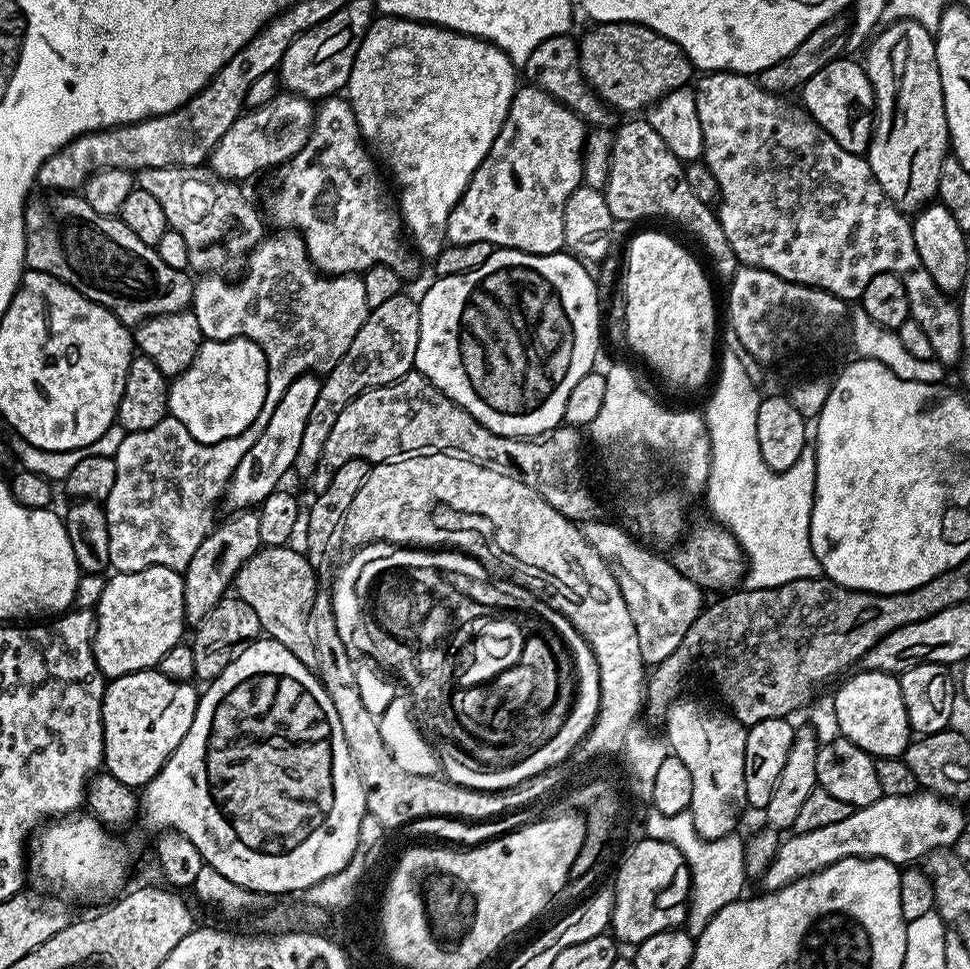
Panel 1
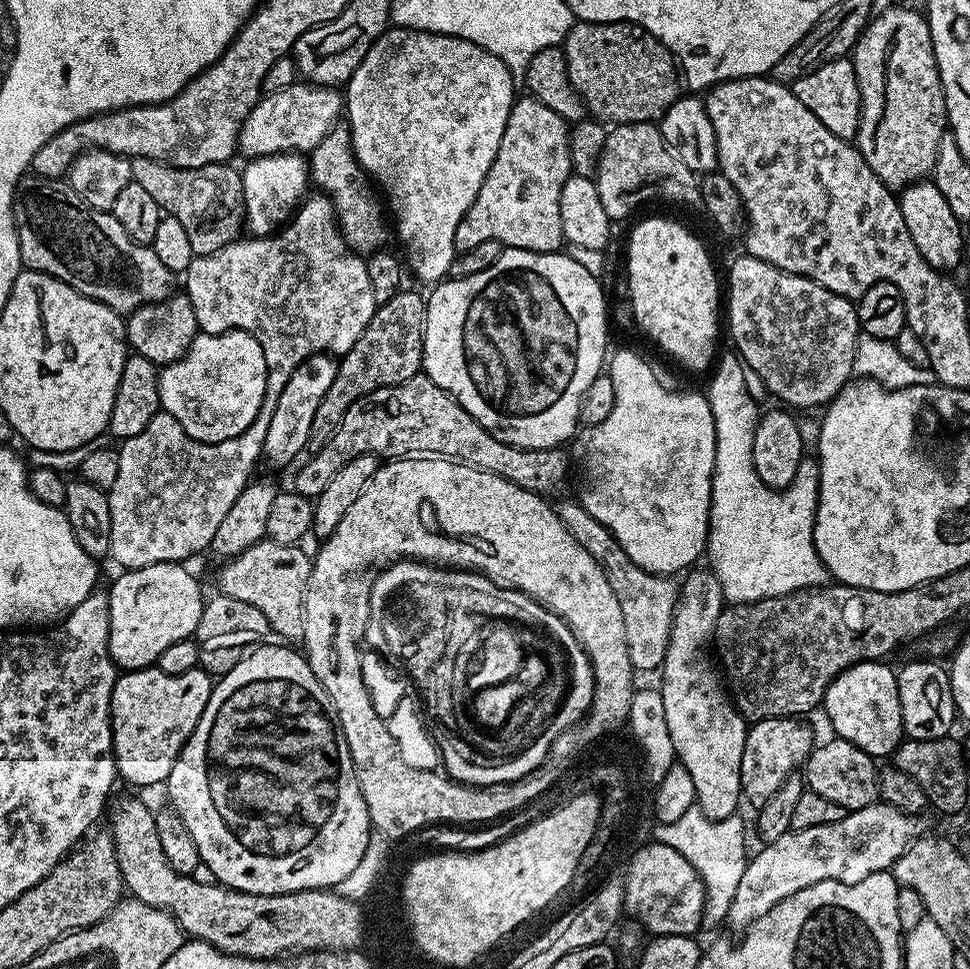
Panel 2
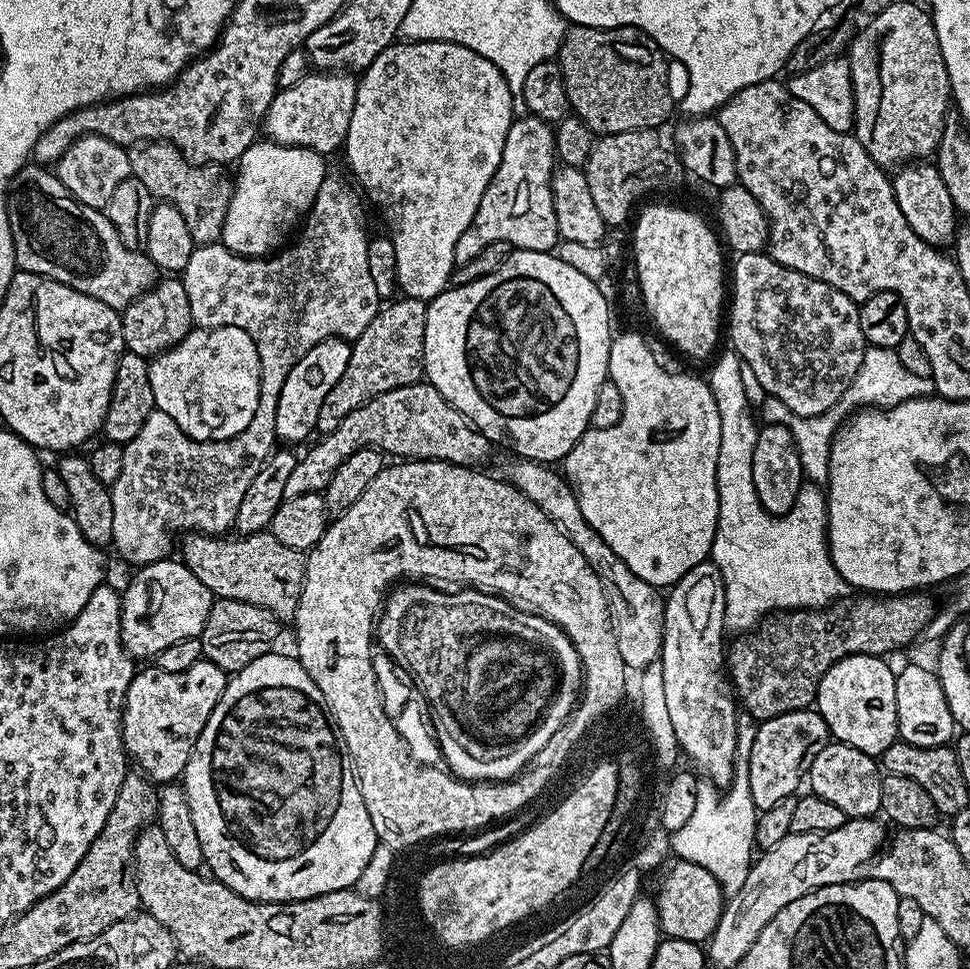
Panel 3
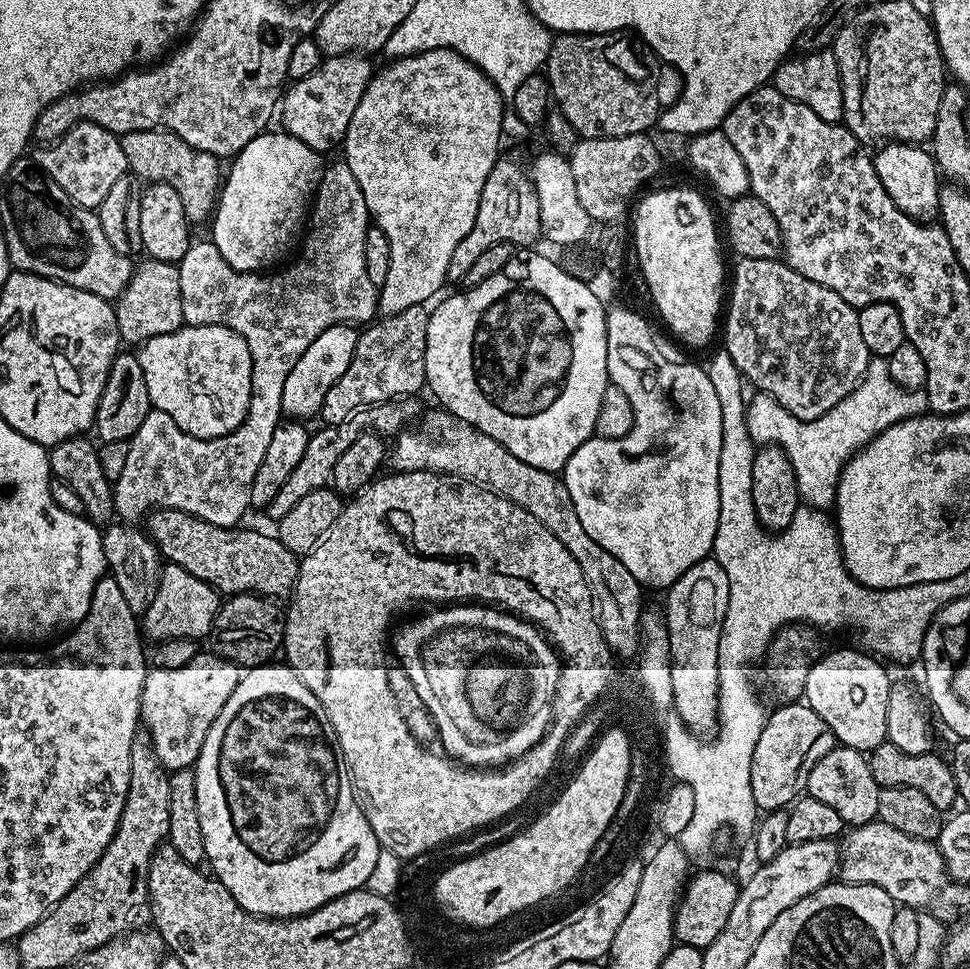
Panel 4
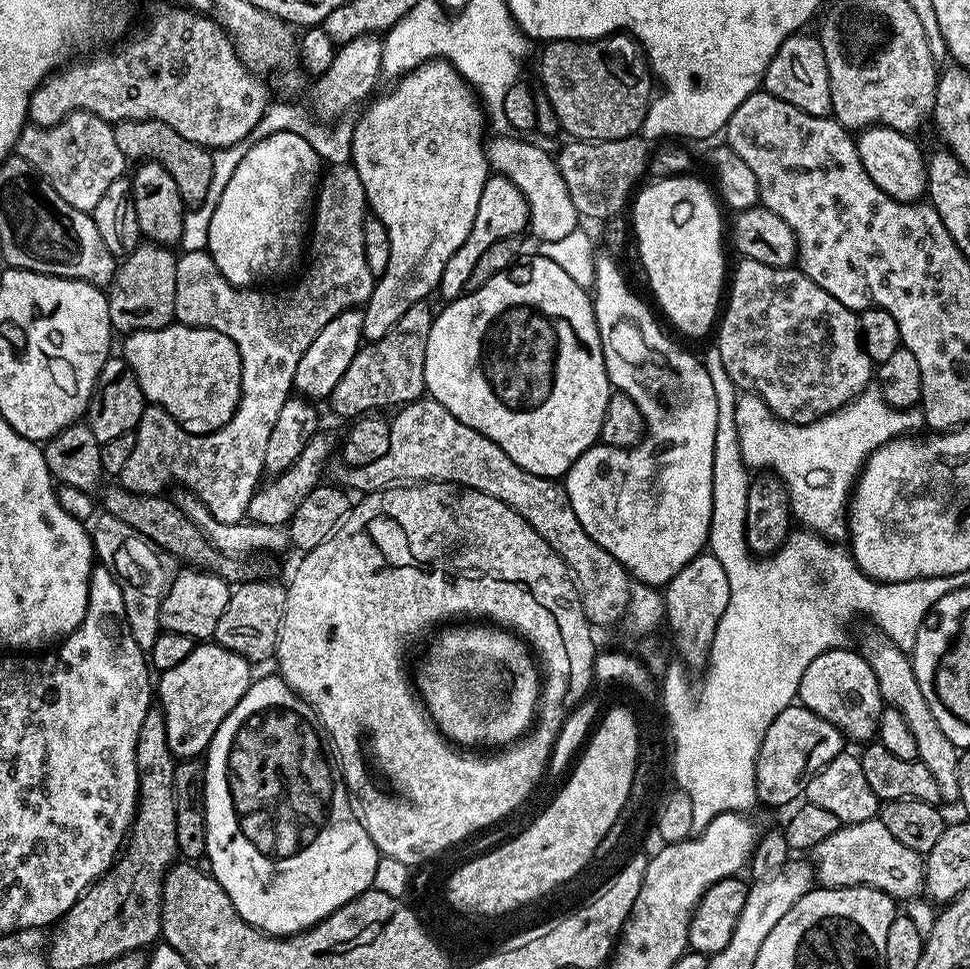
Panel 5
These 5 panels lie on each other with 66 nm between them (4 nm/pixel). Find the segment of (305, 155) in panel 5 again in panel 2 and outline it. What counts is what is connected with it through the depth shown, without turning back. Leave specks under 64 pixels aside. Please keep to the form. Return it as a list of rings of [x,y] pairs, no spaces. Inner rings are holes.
[[[303,155],[257,156],[242,168],[244,219],[253,237],[273,235],[299,209],[310,188],[310,164]]]

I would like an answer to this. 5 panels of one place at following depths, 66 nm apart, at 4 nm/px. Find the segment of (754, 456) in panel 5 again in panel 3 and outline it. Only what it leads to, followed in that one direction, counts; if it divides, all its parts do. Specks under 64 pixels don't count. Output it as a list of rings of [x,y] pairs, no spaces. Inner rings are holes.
[[[865,347],[862,354],[862,366],[858,366],[858,374],[854,374],[854,382],[842,394],[842,398],[833,408],[826,410],[817,416],[799,416],[794,414],[778,398],[765,395],[764,399],[764,420],[769,424],[781,424],[790,430],[794,436],[796,449],[802,458],[805,477],[811,483],[820,486],[827,481],[828,463],[830,462],[830,450],[832,440],[836,436],[836,430],[853,415],[857,410],[869,408],[893,408],[907,400],[913,400],[919,396],[930,396],[935,393],[936,387],[931,376],[919,376],[910,374],[902,362],[898,362],[898,354],[894,348],[873,348]]]

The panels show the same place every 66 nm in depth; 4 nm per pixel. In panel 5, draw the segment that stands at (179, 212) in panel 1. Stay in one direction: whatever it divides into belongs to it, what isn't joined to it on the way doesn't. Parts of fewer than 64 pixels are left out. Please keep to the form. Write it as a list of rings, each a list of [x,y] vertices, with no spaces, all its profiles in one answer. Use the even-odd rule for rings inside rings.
[[[124,120],[115,125],[114,139],[118,142],[118,150],[122,150],[122,154],[129,161],[152,160],[166,166],[170,178],[174,178],[174,183],[178,185],[185,205],[197,206],[203,203],[207,191],[210,190],[212,152],[209,149],[182,138],[178,130],[157,120]]]

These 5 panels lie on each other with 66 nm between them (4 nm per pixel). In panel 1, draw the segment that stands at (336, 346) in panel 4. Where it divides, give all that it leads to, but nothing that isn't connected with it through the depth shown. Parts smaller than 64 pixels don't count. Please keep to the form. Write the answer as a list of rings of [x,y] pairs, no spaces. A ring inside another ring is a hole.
[[[316,374],[300,376],[290,386],[286,386],[286,394],[274,406],[274,415],[262,430],[262,438],[250,446],[250,450],[242,458],[234,470],[226,491],[226,503],[232,510],[248,510],[268,497],[271,492],[281,487],[280,479],[295,465],[298,458],[298,446],[302,446],[302,433],[306,430],[306,418],[310,418],[310,410],[318,398],[318,390],[322,383],[321,377]]]

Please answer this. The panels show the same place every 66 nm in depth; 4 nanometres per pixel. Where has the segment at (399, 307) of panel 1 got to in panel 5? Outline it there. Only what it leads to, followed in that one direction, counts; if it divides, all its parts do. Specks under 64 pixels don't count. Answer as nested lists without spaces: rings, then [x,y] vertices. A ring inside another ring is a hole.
[[[427,303],[415,304],[410,306],[410,310],[406,310],[406,314],[402,314],[402,318],[398,318],[398,322],[390,329],[382,338],[365,343],[359,352],[354,354],[354,358],[350,362],[350,366],[346,366],[346,374],[342,374],[342,378],[338,378],[338,386],[334,386],[330,397],[332,408],[340,416],[352,416],[351,418],[359,418],[365,414],[371,413],[373,410],[384,410],[380,408],[392,408],[411,404],[412,401],[421,399],[425,395],[426,389],[424,387],[424,371],[426,370],[426,342],[430,338],[430,326],[434,319],[433,309],[428,309]]]

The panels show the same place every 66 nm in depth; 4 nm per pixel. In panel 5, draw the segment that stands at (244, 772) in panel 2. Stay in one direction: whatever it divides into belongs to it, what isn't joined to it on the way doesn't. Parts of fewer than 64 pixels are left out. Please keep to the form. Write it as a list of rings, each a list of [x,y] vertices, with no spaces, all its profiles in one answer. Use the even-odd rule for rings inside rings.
[[[279,675],[264,676],[253,679],[252,685],[242,694],[238,706],[226,714],[222,726],[214,734],[203,757],[204,762],[204,813],[206,814],[206,864],[210,875],[226,890],[230,902],[234,902],[234,910],[248,924],[254,925],[270,936],[286,937],[307,932],[315,928],[319,920],[334,914],[343,904],[357,900],[363,892],[369,891],[374,884],[375,868],[381,855],[377,852],[370,834],[366,834],[364,823],[360,821],[357,809],[350,799],[348,785],[344,782],[343,771],[332,765],[328,752],[324,749],[326,736],[316,718],[316,712],[288,683]]]

